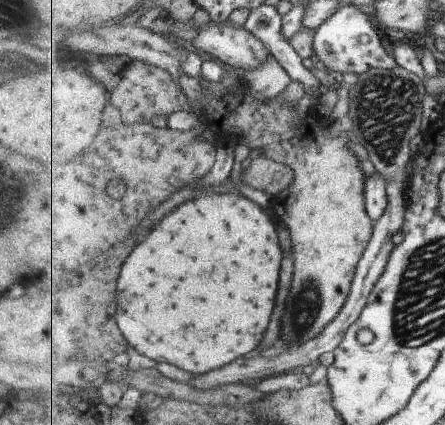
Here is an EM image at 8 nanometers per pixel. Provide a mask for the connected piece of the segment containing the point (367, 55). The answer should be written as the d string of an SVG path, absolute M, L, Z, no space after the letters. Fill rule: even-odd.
M357 6L341 8L321 28L316 30L314 40L315 57L321 68L335 72L349 72L359 75L372 70L395 69L398 65L386 43L386 36L372 20L372 17Z

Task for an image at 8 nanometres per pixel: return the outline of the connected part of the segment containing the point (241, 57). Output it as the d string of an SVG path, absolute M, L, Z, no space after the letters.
M217 23L209 26L201 32L197 32L197 36L190 40L191 47L188 54L180 66L189 74L189 76L197 77L200 75L201 63L204 56L217 58L225 64L229 64L233 68L239 68L243 71L251 71L257 68L261 63L267 60L267 57L273 57L271 50L261 42L261 38L257 38L253 32L246 27L237 27L228 23Z

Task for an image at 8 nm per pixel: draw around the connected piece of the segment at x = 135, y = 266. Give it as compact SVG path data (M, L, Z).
M219 189L213 194L209 192L187 201L187 204L179 205L172 213L164 215L161 218L161 224L159 226L155 224L149 232L151 234L145 238L145 242L139 244L135 248L135 252L129 256L129 260L125 262L125 268L121 272L121 280L119 280L119 286L117 286L119 288L117 290L117 304L119 304L117 308L118 324L123 336L131 342L131 346L135 346L138 353L141 352L141 354L145 354L145 356L149 356L153 360L169 362L173 366L179 366L179 368L183 368L187 372L195 372L195 374L211 372L215 368L231 364L233 360L253 352L263 342L263 336L265 336L267 326L271 322L271 316L273 316L273 310L275 310L275 300L277 300L277 288L279 288L279 272L281 272L281 262L283 262L283 248L281 248L279 232L273 226L269 214L244 195L233 194Z

